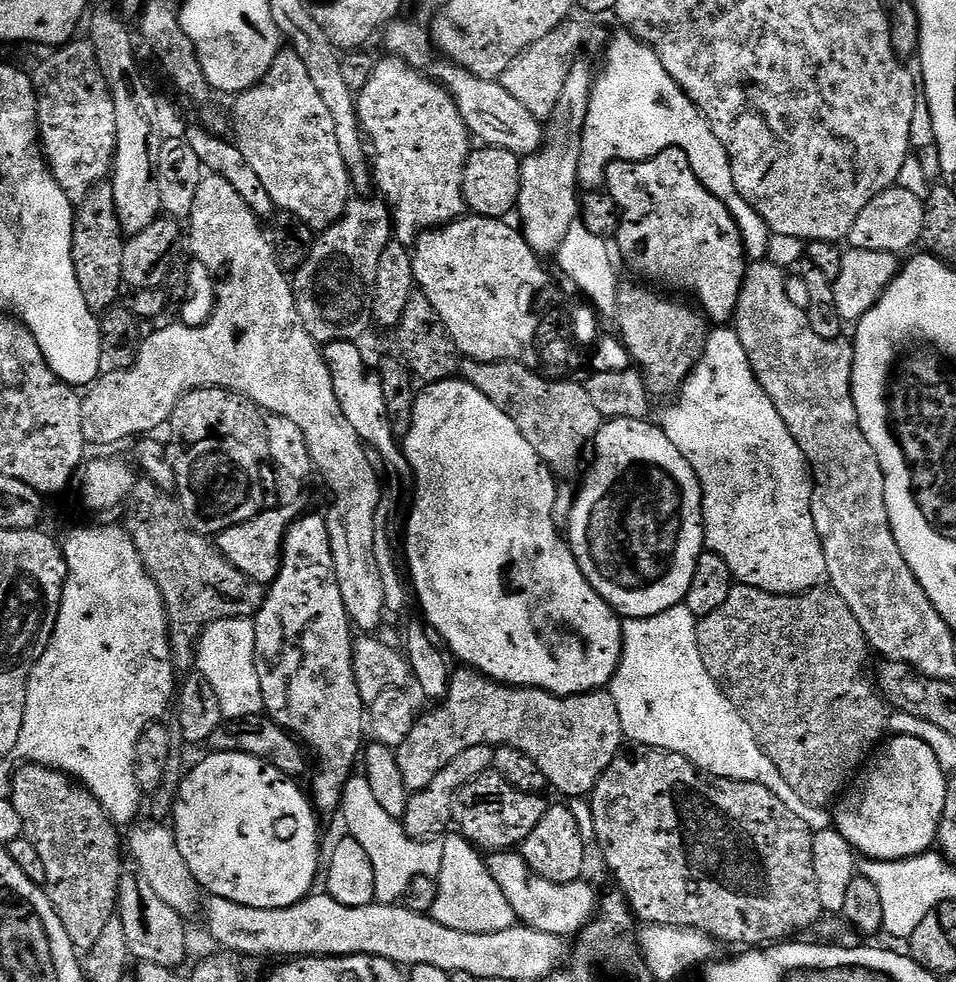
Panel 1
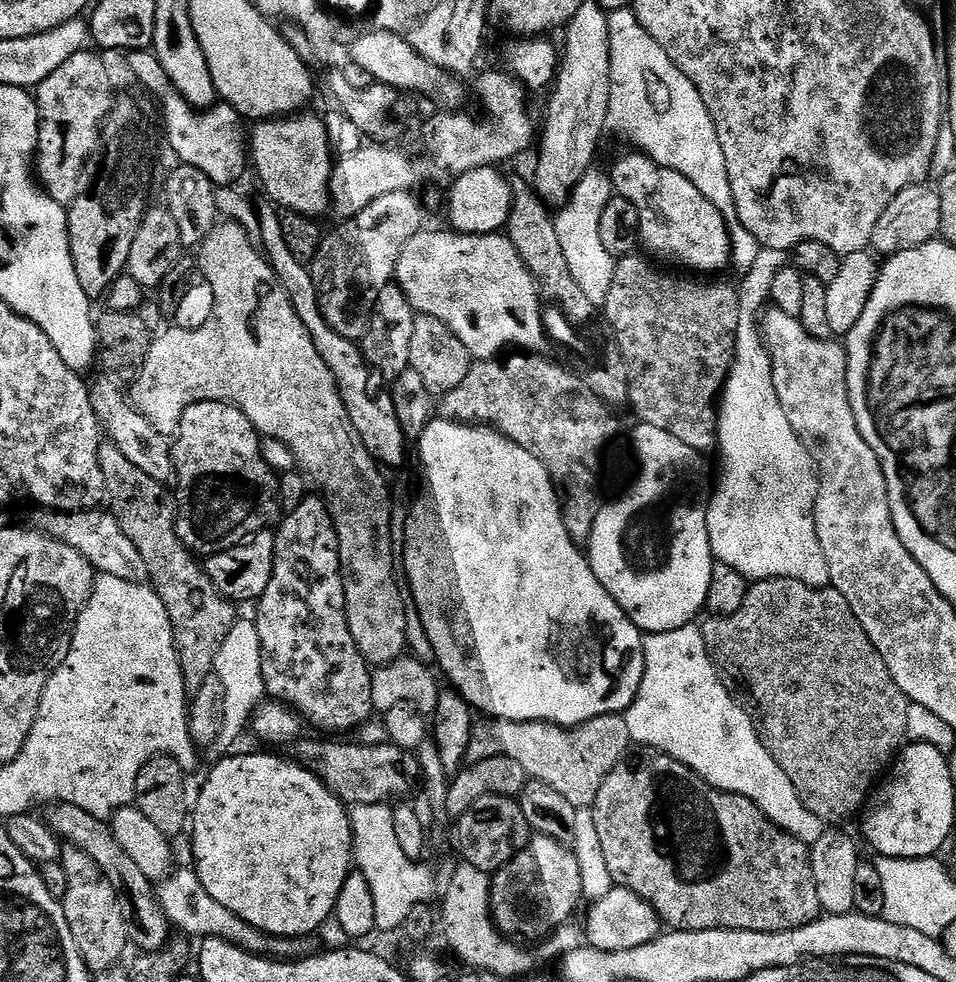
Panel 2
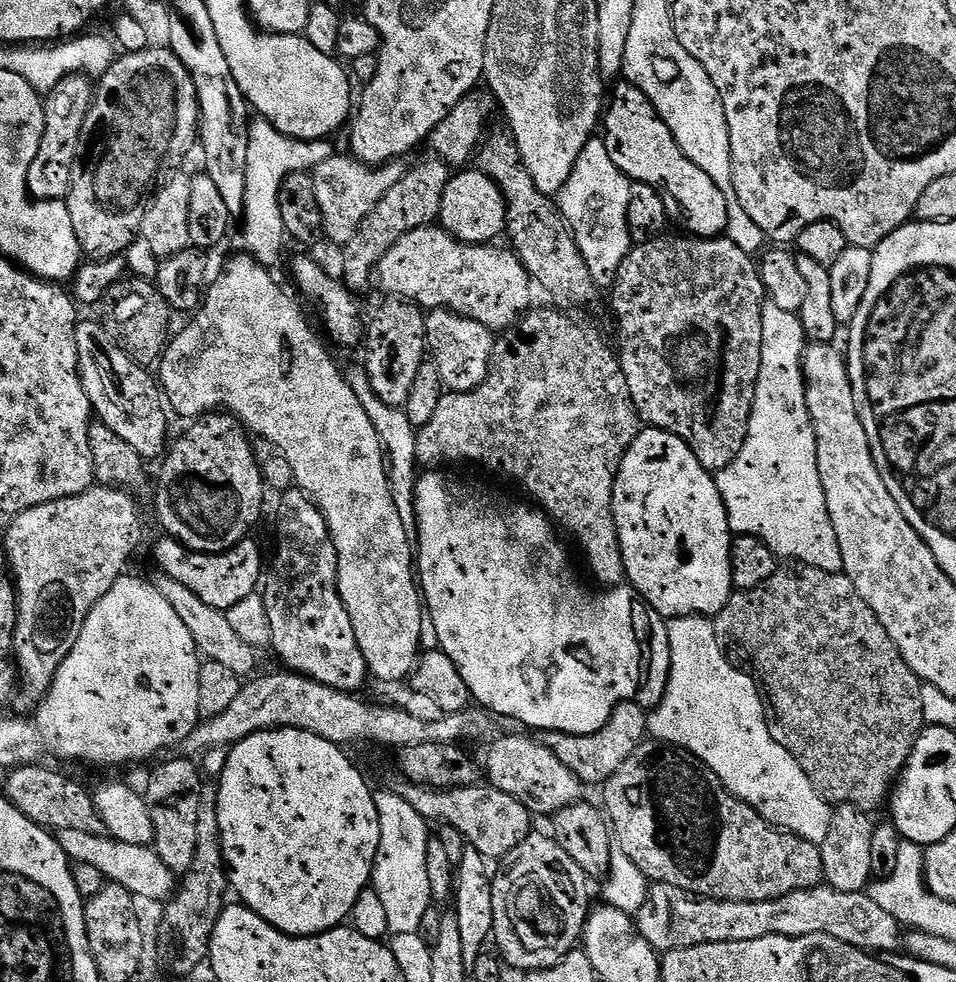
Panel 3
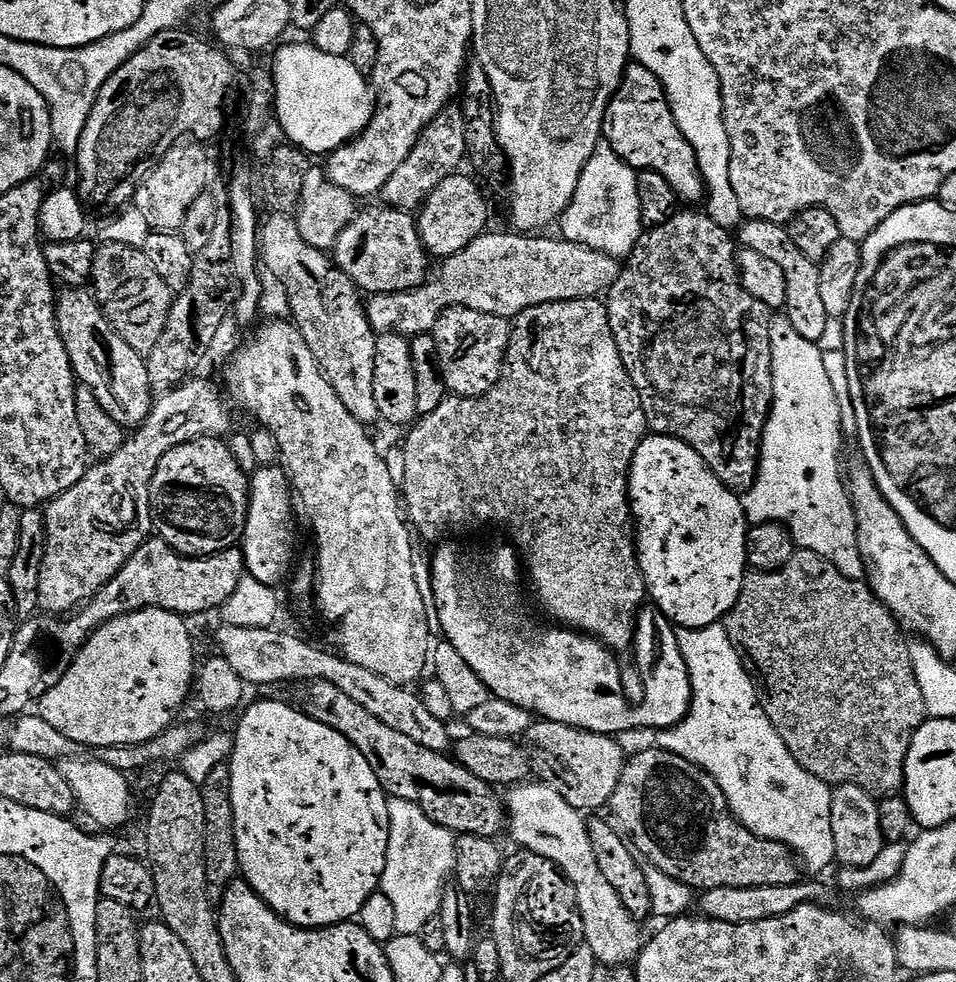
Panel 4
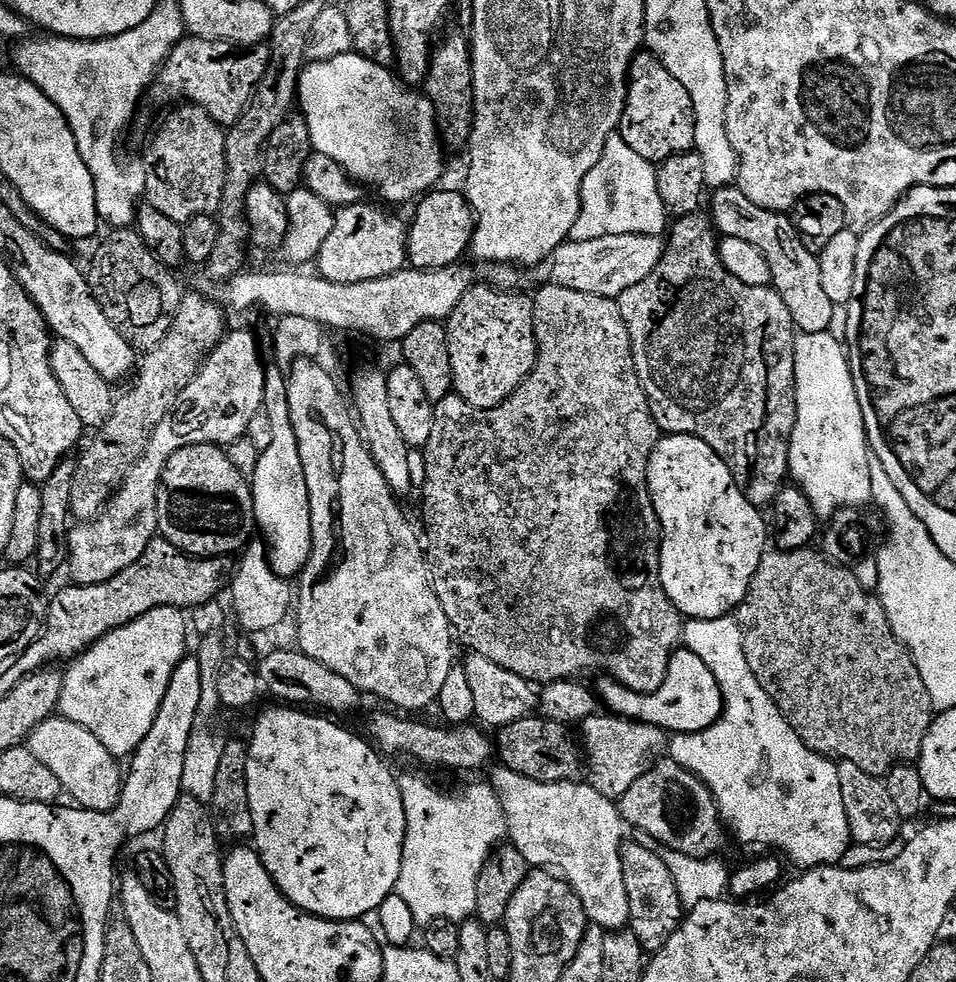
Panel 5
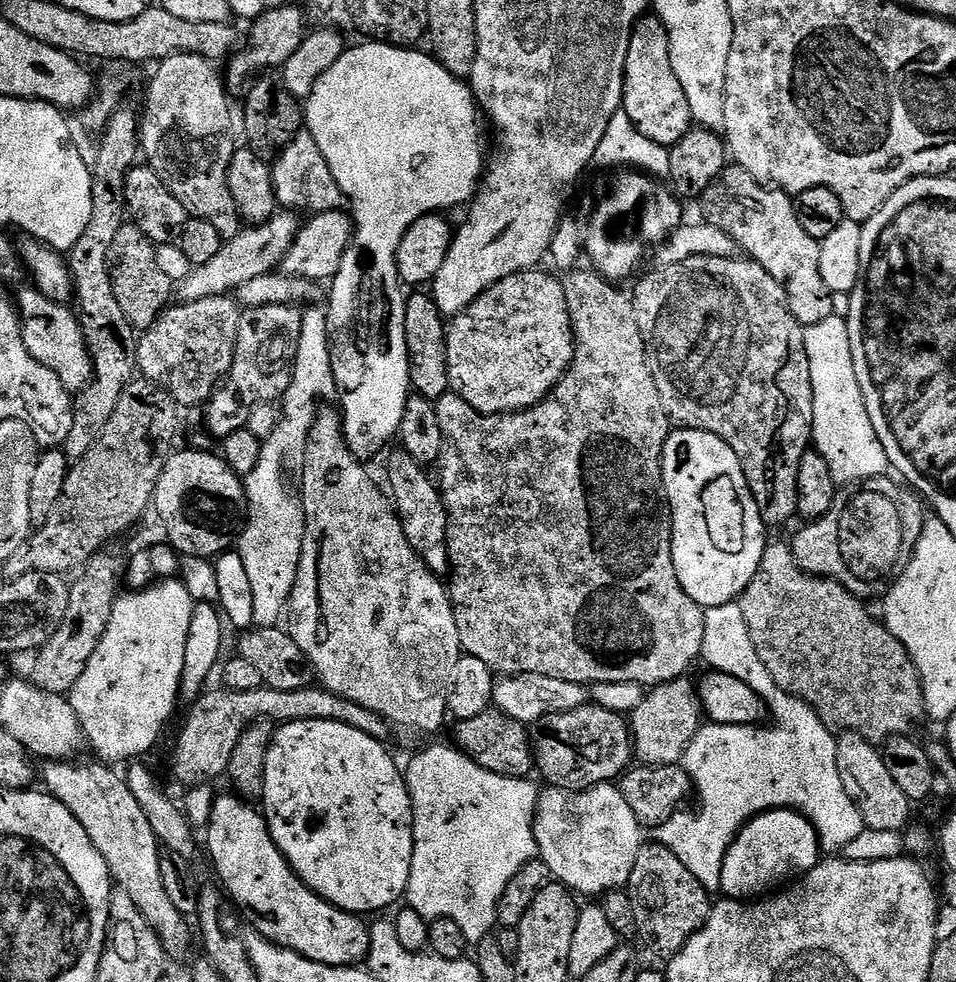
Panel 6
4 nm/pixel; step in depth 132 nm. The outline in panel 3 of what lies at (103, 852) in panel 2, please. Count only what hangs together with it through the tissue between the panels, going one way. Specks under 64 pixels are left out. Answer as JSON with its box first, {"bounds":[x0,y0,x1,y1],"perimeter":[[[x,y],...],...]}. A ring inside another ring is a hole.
{"bounds":[2,763,104,835],"perimeter":[[[39,763],[22,764],[7,773],[8,781],[2,788],[3,795],[8,797],[17,810],[30,822],[45,830],[80,830],[86,835],[101,835],[104,823],[96,812],[96,801],[80,784],[75,784],[68,776],[55,772],[52,768],[40,768]]]}

